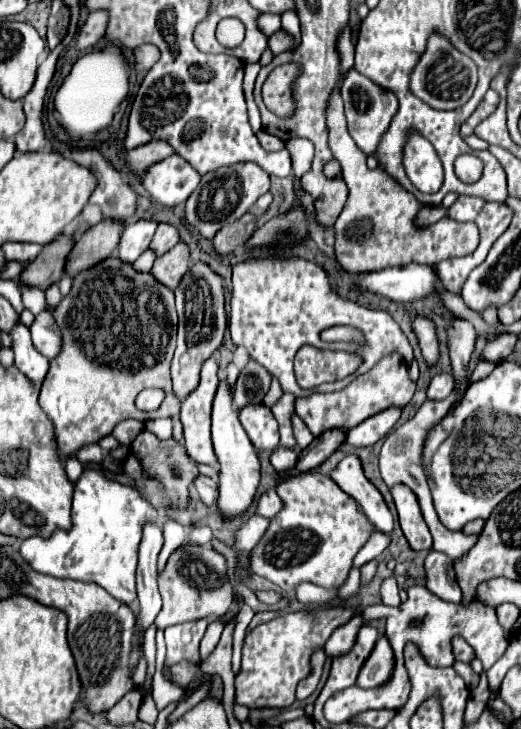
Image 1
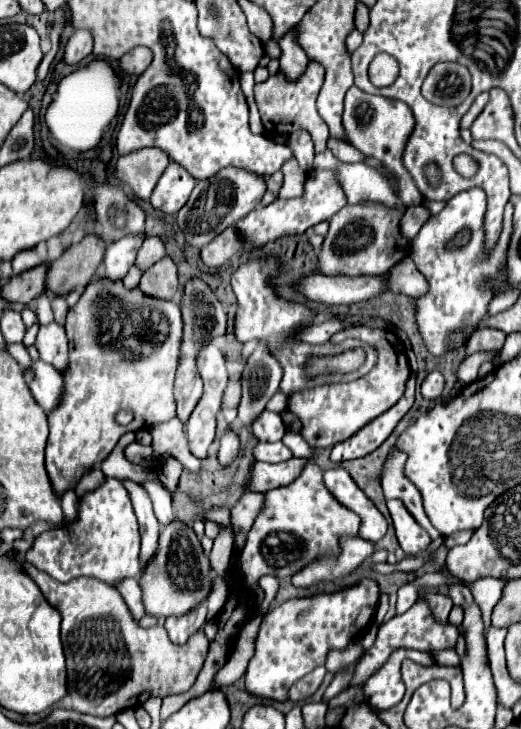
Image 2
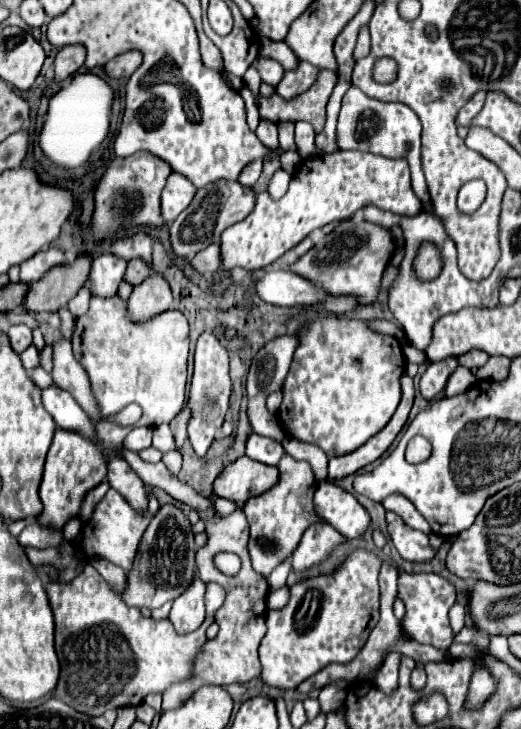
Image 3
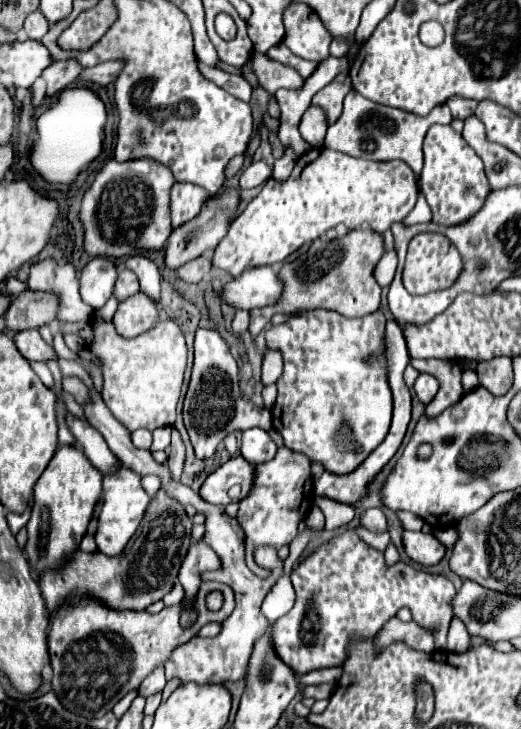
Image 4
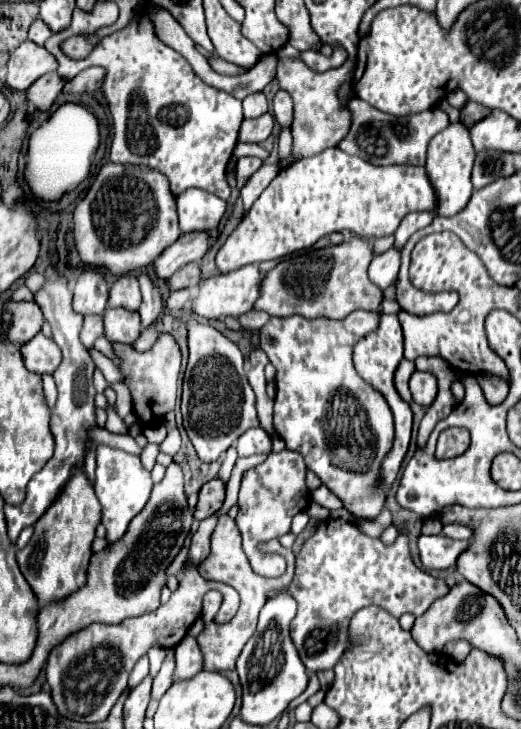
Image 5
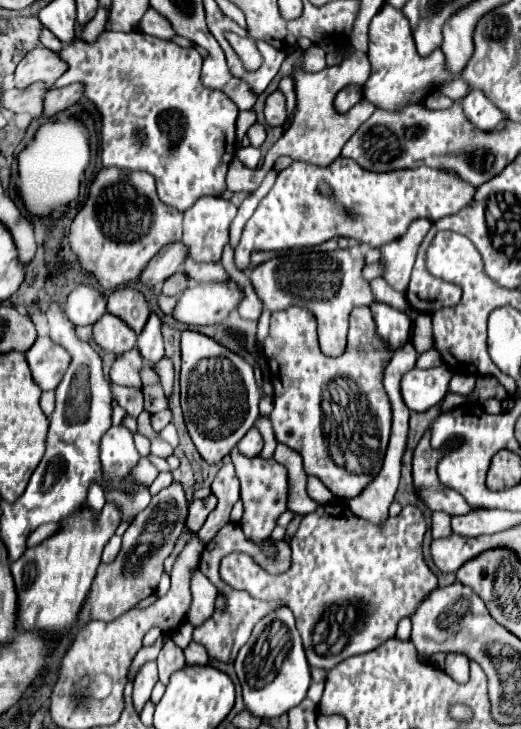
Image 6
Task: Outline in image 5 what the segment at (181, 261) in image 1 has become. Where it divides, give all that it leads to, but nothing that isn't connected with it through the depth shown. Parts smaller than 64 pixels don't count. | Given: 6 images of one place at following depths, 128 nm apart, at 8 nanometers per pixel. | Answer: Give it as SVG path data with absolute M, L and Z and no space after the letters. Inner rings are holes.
M124 308L104 310L104 336L110 342L134 344L140 332L142 332L142 324L138 312L128 312Z

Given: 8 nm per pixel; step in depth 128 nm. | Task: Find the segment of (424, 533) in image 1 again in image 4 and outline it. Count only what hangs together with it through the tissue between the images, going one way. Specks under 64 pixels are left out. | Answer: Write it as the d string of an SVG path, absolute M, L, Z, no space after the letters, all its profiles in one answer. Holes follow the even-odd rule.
M402 532L402 544L410 560L422 566L434 566L442 560L446 548L432 536L424 532Z

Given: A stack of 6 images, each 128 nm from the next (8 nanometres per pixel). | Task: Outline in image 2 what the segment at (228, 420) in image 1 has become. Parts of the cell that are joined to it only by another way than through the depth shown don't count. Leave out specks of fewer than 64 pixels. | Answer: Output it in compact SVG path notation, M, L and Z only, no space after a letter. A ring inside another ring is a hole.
M226 428L222 432L222 436L218 438L218 462L222 468L230 468L232 462L238 458L240 454L240 438L236 432L232 432L230 428Z

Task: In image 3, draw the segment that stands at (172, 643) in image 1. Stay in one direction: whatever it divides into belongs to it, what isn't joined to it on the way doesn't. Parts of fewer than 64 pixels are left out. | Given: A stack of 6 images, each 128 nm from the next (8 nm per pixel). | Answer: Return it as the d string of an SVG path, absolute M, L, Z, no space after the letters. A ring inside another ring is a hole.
M200 578L192 582L192 586L172 604L170 610L170 622L178 634L194 632L204 622L204 584Z

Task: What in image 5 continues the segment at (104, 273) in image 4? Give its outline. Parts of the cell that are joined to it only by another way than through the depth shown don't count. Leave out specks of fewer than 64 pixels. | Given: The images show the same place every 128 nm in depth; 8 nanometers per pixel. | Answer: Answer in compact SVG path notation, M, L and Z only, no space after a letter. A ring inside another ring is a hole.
M88 268L80 274L74 286L74 310L88 314L102 314L108 304L108 284L98 268Z

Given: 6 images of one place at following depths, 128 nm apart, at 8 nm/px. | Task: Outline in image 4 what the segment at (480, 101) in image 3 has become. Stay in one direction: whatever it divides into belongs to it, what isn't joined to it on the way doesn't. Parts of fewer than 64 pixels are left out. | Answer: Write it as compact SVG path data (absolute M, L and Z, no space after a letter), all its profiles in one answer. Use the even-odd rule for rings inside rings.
M454 96L446 104L450 106L450 112L452 112L454 120L466 120L466 118L470 118L474 114L474 110L478 106L478 100L466 100L466 98Z

